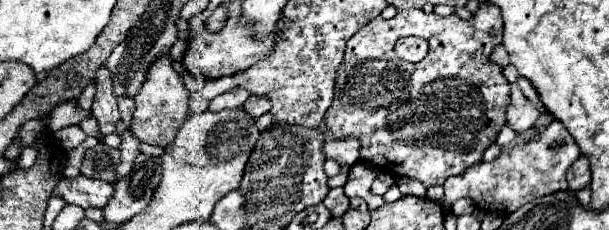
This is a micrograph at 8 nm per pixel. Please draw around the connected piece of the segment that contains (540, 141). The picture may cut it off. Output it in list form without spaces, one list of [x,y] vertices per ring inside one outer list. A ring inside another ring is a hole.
[[[552,120],[540,134],[534,136],[532,142],[516,144],[514,148],[504,150],[496,160],[474,164],[464,174],[446,180],[444,202],[454,204],[458,198],[466,196],[486,212],[510,214],[538,196],[546,196],[550,192],[568,188],[566,170],[574,164],[578,156],[580,156],[580,148],[576,140],[558,120]]]

